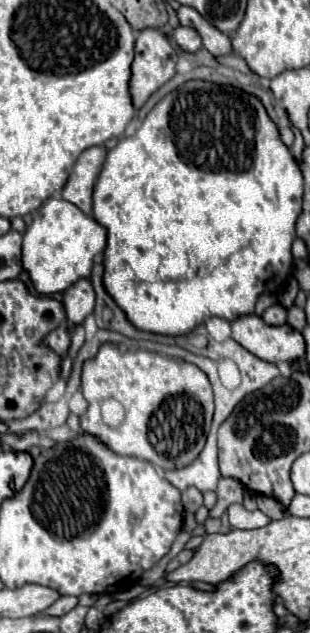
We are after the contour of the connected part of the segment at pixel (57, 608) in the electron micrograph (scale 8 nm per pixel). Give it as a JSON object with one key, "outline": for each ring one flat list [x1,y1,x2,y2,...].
{"outline":[[59,596,45,612,47,612,49,616,63,616,65,612,73,610,75,606,77,606,77,598,75,598,75,596]]}

